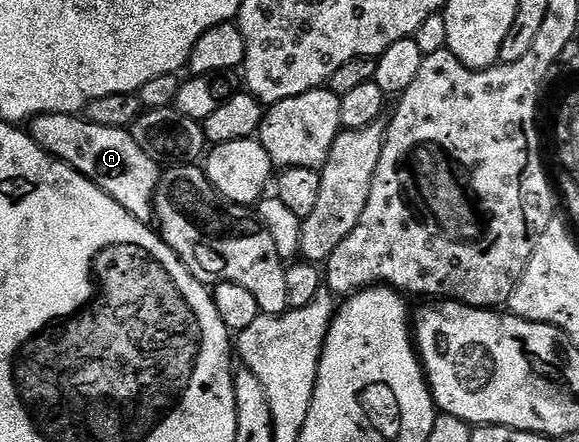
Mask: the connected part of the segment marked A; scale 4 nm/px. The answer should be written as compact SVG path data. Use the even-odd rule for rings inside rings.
M50 113L49 115L38 115L30 123L30 134L34 142L46 152L60 159L67 167L73 167L80 175L90 180L98 189L102 189L126 213L133 215L139 223L151 224L154 219L154 200L156 190L160 184L162 174L161 164L155 163L142 149L138 149L138 141L134 141L131 130L114 129L106 125L94 125L80 115L63 115L62 113Z

